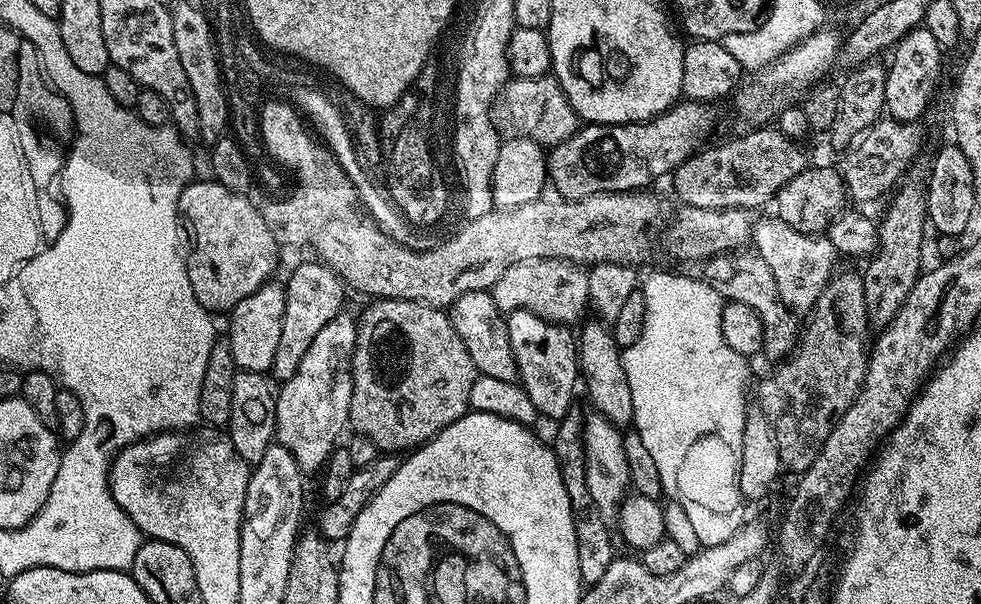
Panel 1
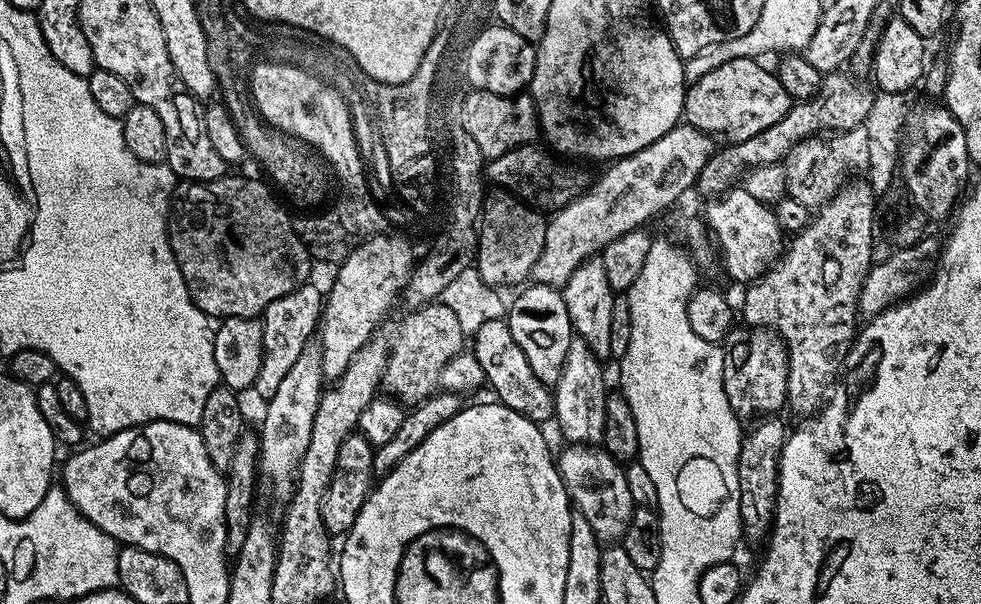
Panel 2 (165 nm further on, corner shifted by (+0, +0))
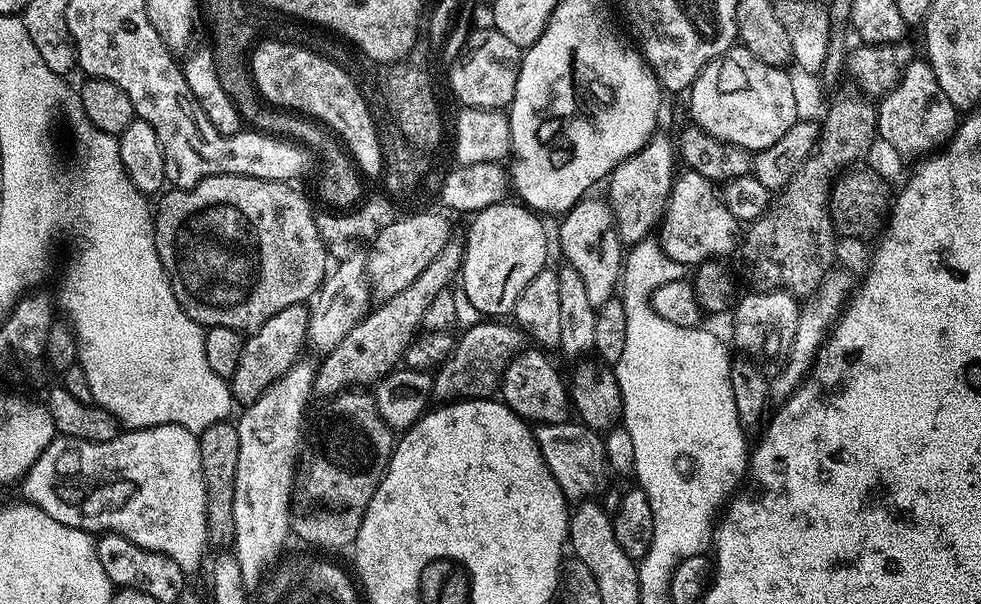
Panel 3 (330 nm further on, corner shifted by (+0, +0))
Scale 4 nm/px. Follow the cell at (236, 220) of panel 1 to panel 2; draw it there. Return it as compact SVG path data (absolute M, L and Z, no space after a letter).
M225 174L216 180L190 180L180 182L175 185L174 195L170 205L170 211L166 216L166 235L170 243L172 243L172 254L180 267L180 276L186 282L188 293L191 300L205 314L205 317L223 318L226 316L254 316L259 317L265 310L266 306L270 306L270 302L274 302L278 298L282 298L286 294L293 292L298 285L309 283L312 272L312 264L314 265L314 257L309 252L307 244L296 231L296 225L293 218L288 217L288 212L282 205L276 201L277 193L273 191L267 183L263 184L260 180L247 180L244 176L231 176Z

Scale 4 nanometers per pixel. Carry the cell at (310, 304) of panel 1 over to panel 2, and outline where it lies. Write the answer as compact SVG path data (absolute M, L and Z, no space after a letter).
M309 282L301 284L290 294L270 302L262 313L262 366L258 369L258 378L254 385L254 392L266 402L278 394L278 386L286 379L286 373L298 362L302 350L317 335L322 323L325 297L322 292Z

